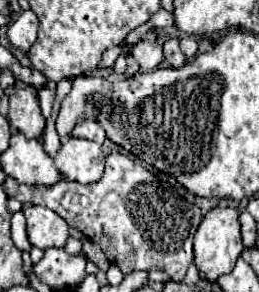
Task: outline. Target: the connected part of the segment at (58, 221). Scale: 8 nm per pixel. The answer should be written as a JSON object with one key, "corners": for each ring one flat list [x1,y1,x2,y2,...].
{"corners":[[29,206,23,210,27,218,27,234,29,242,41,250,47,248,63,248,69,238,67,222,53,210,45,206]]}

